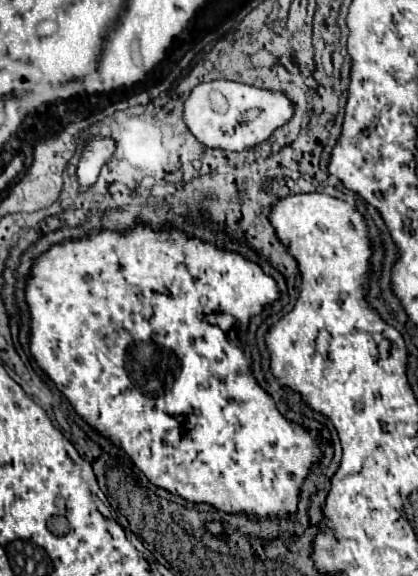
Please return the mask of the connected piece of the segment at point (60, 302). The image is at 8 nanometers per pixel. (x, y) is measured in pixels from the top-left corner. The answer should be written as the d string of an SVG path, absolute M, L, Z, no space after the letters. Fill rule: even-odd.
M145 224L136 225L134 229L126 233L118 233L115 230L97 230L97 232L91 232L87 236L81 236L81 248L77 248L77 240L63 240L63 242L53 244L47 252L39 254L33 260L33 266L31 266L29 276L25 280L25 302L27 302L29 312L31 312L31 320L29 320L29 324L31 324L29 348L31 348L33 356L35 356L35 360L39 362L39 366L43 368L43 372L53 380L57 390L69 400L73 410L99 436L103 436L111 444L123 448L127 452L127 456L133 460L133 464L145 474L145 478L151 484L155 484L159 488L165 488L167 492L171 492L175 496L181 496L187 502L209 504L209 506L213 506L213 508L217 508L221 512L247 516L249 520L261 520L261 518L269 518L269 516L285 518L291 514L297 514L299 494L301 494L303 482L309 476L311 468L321 462L321 458L325 454L325 444L321 442L319 436L313 438L309 428L301 426L299 422L293 422L293 420L285 418L277 410L275 400L259 386L259 382L255 380L251 370L249 372L237 370L237 374L233 372L233 368L237 368L237 366L241 368L241 366L247 364L243 350L237 346L240 321L251 320L253 316L261 314L263 308L267 308L269 304L273 304L275 300L281 298L281 290L279 290L277 282L271 276L267 276L259 264L247 260L243 254L227 250L227 248L217 246L213 242L205 242L198 238L187 238L186 233L180 230L181 228L162 226L159 231L154 231ZM138 253L143 253L145 256L151 254L157 260L151 261L148 270L143 272L143 274L139 274L139 278L135 278L135 282L127 282L121 273L121 269L119 269L119 264L122 264L124 257L138 257ZM187 304L194 305L195 307L199 306L196 307L198 312L187 312ZM219 312L230 313L235 318L234 326L238 327L236 332L235 328L229 328L227 332L223 332L217 326L201 322L201 314L204 316L205 314ZM177 414L182 414L189 418L189 434L187 434L187 438L179 438L177 420L175 420Z

